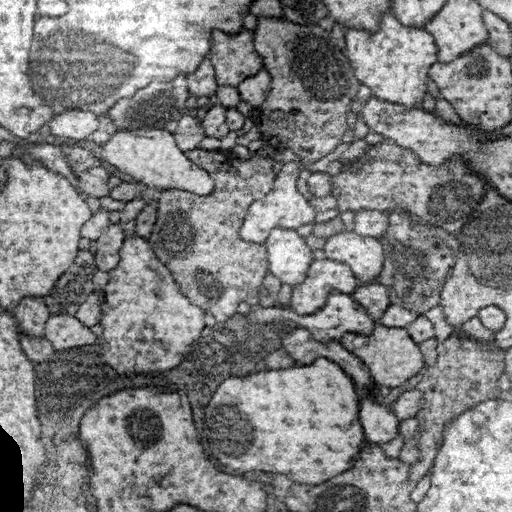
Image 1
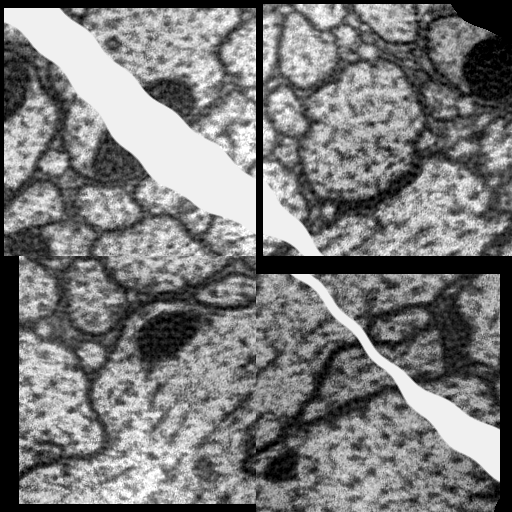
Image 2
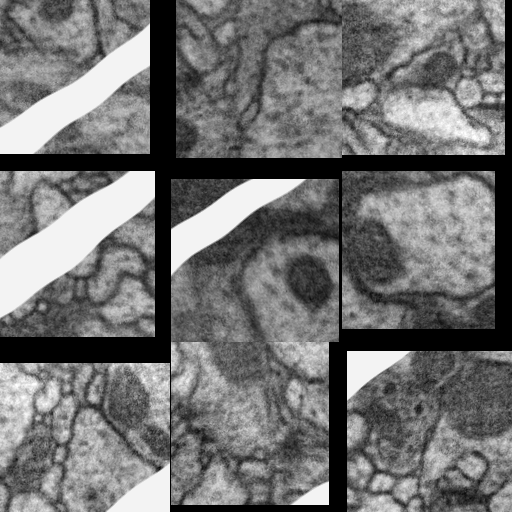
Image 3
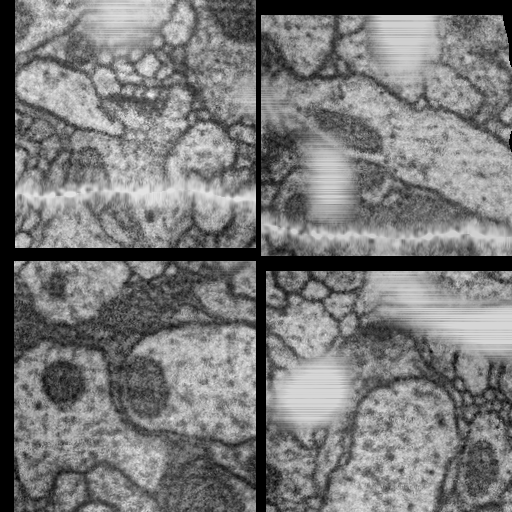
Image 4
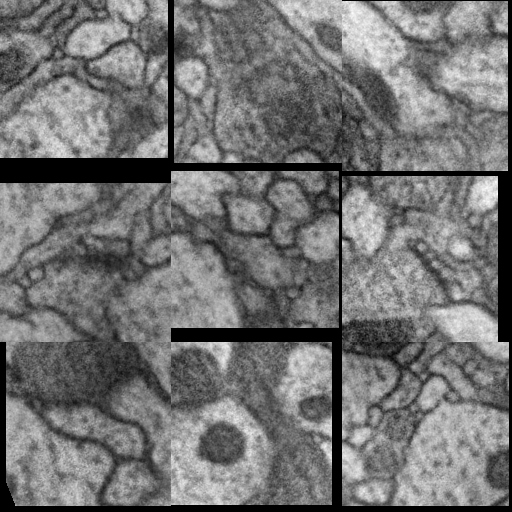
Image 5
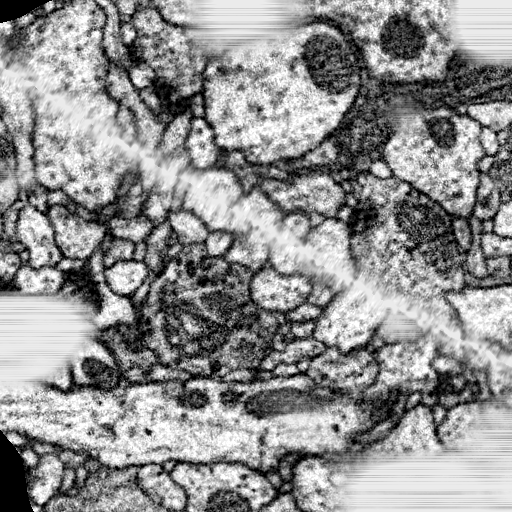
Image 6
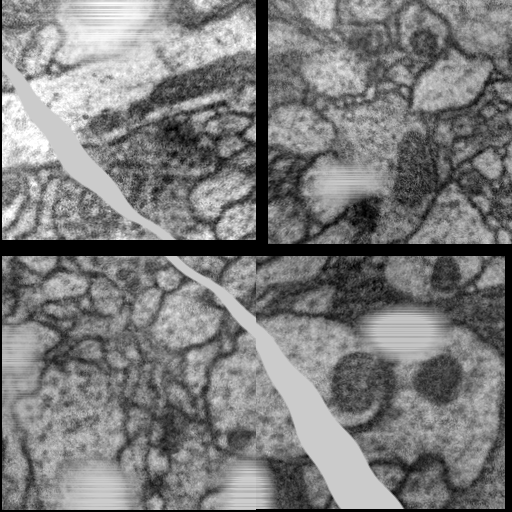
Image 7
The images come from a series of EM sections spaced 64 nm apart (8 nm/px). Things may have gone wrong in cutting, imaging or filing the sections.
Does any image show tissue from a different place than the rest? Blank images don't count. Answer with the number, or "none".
2

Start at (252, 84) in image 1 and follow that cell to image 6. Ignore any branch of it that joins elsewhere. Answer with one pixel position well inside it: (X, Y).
(413, 442)

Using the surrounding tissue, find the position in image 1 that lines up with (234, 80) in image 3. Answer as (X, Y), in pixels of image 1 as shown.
(409, 451)

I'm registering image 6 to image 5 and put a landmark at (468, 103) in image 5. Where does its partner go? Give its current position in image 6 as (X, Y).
(338, 463)

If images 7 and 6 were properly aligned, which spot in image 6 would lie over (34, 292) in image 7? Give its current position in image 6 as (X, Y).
(98, 282)

